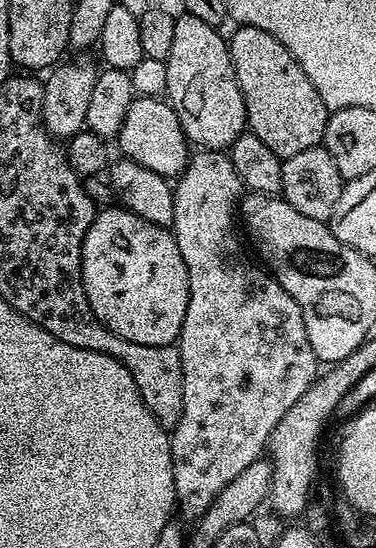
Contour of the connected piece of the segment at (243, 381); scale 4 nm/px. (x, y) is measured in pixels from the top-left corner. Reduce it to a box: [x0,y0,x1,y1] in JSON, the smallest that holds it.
[169,149,320,520]

